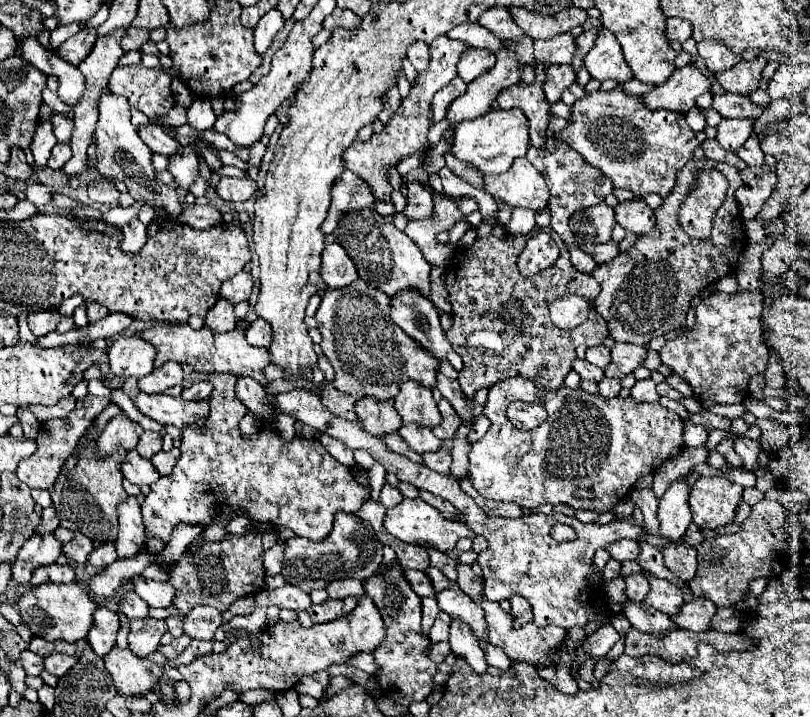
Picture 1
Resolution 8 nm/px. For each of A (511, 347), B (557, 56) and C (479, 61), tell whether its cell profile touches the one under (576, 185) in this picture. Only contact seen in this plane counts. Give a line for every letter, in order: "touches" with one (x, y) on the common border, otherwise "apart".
A: touches (558, 234)
B: apart
C: apart

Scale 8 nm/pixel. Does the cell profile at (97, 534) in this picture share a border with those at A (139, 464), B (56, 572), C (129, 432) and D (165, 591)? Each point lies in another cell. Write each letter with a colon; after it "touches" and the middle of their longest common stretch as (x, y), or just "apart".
A: touches (120, 464)
B: apart
C: touches (112, 452)
D: apart

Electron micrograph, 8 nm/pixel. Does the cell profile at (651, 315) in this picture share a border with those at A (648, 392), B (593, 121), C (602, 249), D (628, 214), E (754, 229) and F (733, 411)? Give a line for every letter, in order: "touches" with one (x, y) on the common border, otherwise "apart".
A: apart
B: touches (676, 174)
C: touches (609, 261)
D: touches (653, 227)
E: touches (744, 232)
F: apart

